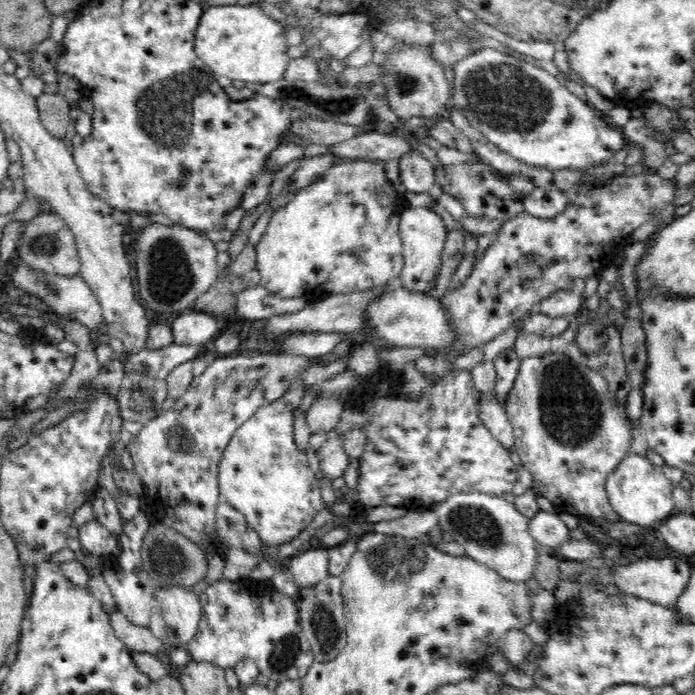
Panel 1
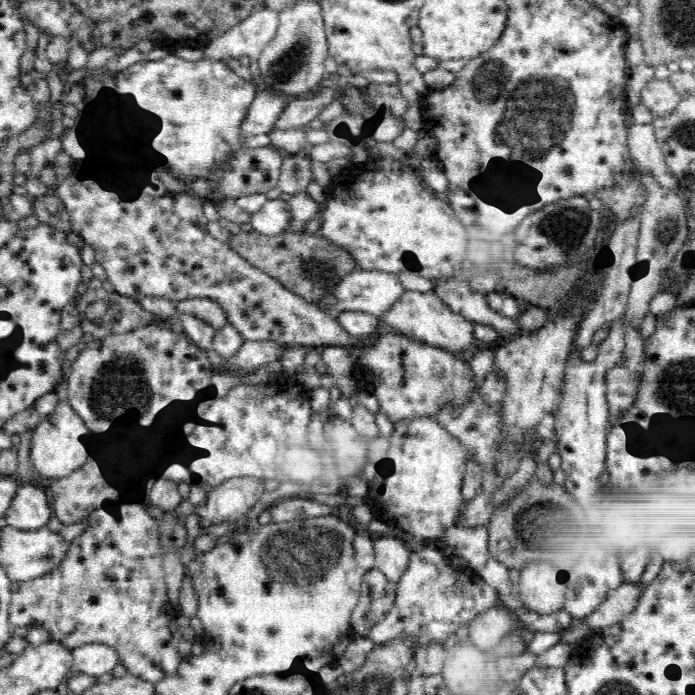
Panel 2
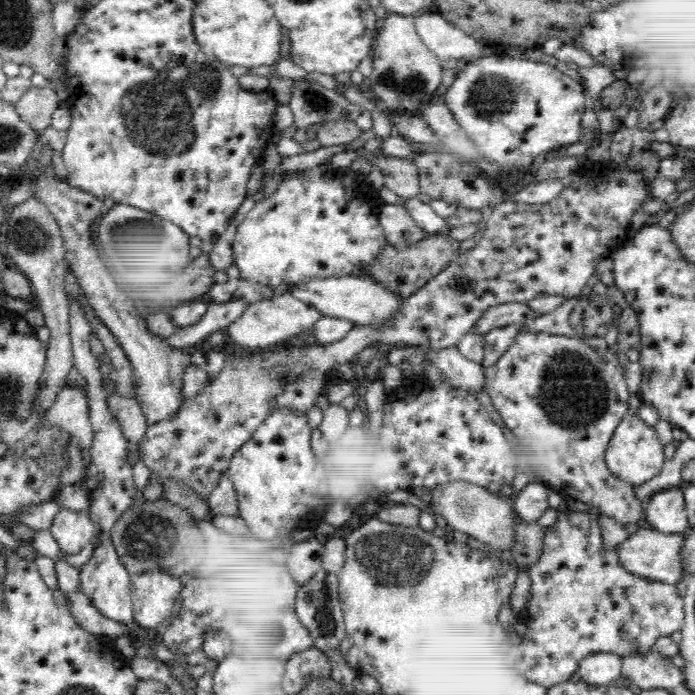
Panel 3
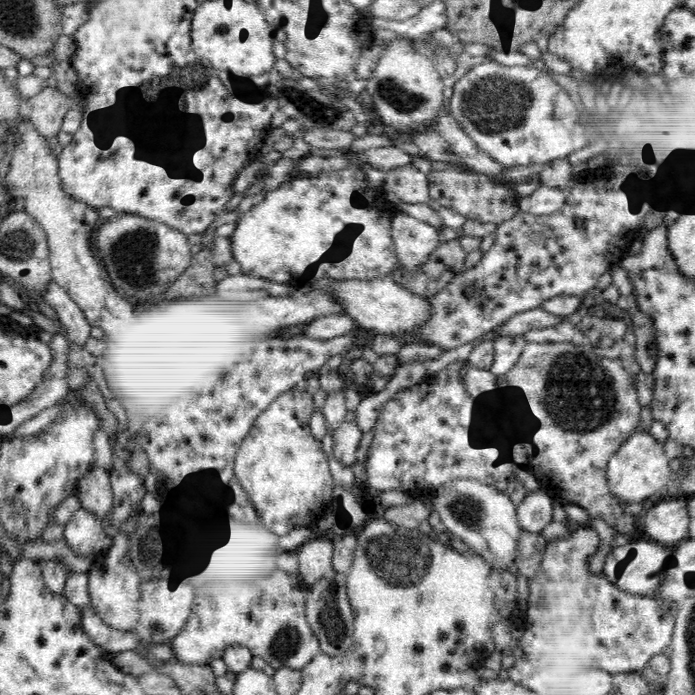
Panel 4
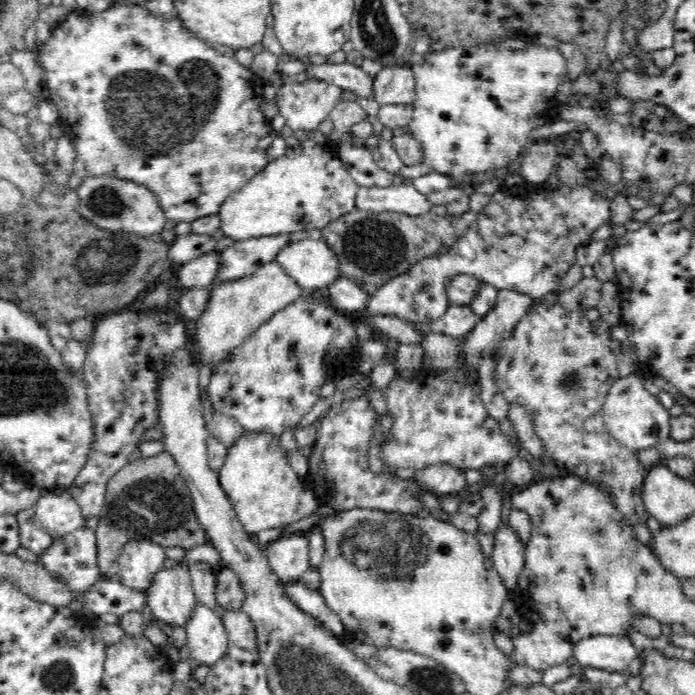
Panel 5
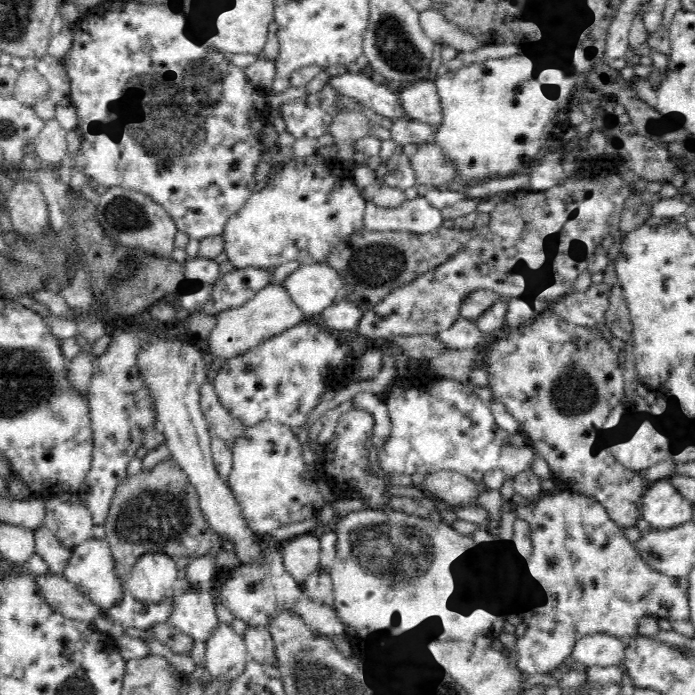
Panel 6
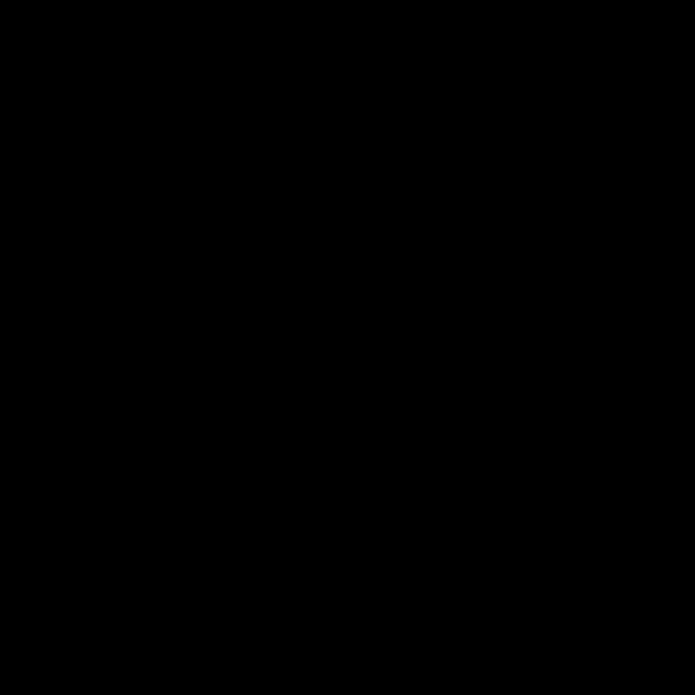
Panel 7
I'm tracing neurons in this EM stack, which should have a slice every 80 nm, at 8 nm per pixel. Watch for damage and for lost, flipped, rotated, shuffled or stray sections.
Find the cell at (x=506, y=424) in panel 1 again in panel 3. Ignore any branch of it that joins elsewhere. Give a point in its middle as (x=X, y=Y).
(x=462, y=374)

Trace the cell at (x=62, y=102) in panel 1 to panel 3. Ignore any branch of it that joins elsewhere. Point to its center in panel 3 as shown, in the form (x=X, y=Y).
(x=39, y=105)

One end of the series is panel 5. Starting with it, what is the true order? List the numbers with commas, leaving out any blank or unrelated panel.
5, 6, 2, 3, 4, 1

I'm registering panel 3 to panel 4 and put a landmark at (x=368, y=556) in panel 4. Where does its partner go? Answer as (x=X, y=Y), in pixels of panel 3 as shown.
(x=364, y=561)

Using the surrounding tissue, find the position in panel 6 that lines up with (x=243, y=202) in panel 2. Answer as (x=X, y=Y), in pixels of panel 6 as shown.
(x=451, y=202)

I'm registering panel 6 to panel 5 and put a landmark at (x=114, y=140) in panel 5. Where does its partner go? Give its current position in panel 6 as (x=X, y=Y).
(x=129, y=142)

